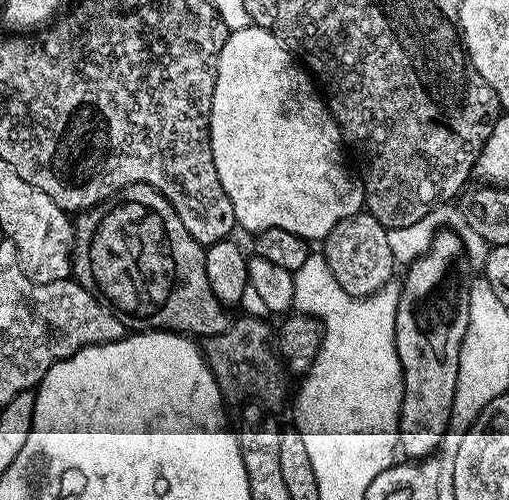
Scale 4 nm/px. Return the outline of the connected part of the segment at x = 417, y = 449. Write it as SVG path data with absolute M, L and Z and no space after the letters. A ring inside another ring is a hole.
M439 230L432 244L411 264L401 279L397 322L395 323L395 345L397 358L403 371L403 401L399 407L399 448L408 461L414 462L430 457L444 443L451 427L451 408L458 384L458 358L466 328L469 326L469 294L472 273L467 273L469 261L457 231Z

